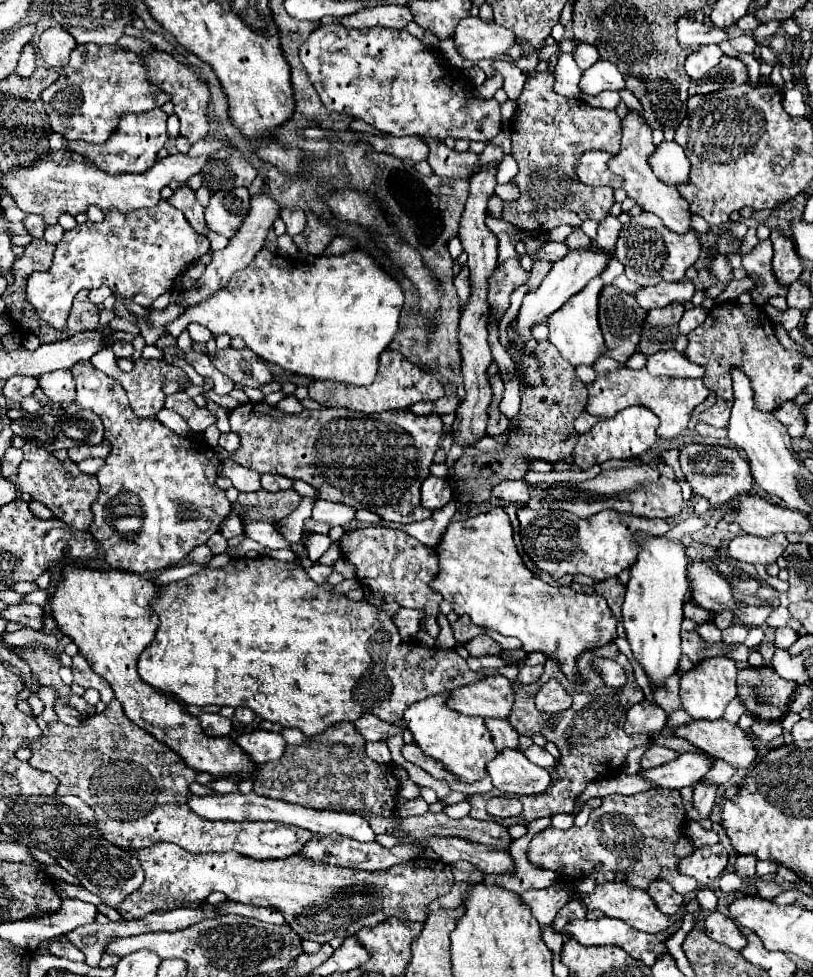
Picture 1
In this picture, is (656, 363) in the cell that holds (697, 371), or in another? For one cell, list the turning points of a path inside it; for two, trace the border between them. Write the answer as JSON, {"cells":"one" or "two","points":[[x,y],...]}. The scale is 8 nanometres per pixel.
{"cells":"one","points":[[668,361]]}

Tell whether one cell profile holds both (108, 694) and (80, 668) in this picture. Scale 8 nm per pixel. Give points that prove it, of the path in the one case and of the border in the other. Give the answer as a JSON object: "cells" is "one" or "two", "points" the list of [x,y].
{"cells":"one","points":[[94,681]]}

